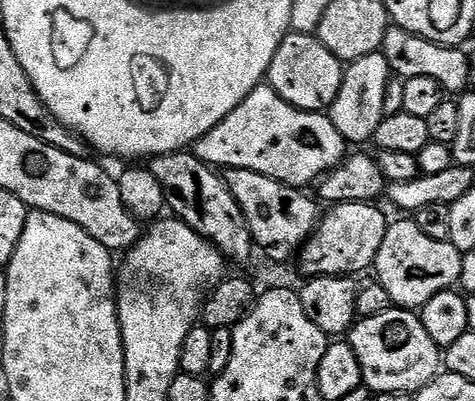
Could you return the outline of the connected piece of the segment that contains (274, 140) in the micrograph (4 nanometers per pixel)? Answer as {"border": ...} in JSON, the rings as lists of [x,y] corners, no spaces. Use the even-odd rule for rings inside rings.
{"border":[[[261,85],[255,87],[246,98],[235,107],[228,116],[214,129],[207,131],[194,144],[194,154],[203,163],[213,169],[250,169],[254,173],[262,173],[274,181],[284,183],[288,187],[304,189],[315,184],[326,171],[332,170],[346,155],[344,138],[334,129],[331,118],[319,111],[303,111],[278,97],[271,87]]]}

